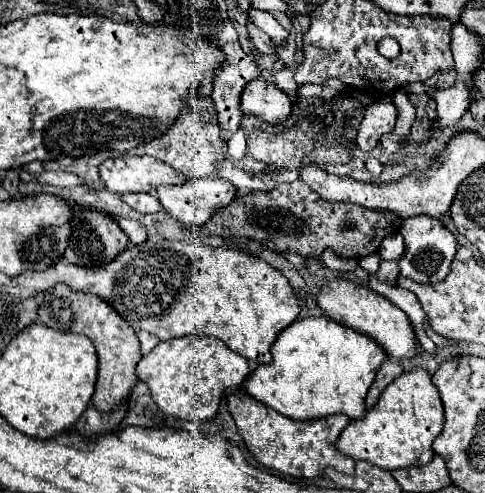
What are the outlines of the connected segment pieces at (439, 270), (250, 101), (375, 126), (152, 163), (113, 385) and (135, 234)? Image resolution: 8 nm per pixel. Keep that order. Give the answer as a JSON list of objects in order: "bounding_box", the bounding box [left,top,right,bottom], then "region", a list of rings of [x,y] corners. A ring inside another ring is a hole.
[{"bounding_box":[398,214,458,284],"region":[[[426,214],[408,218],[402,222],[400,234],[406,244],[406,250],[404,250],[402,258],[398,260],[400,274],[404,278],[412,278],[414,282],[428,284],[428,282],[440,282],[450,272],[450,264],[458,250],[458,242],[456,242],[456,236],[450,234],[440,220],[428,218]]]},{"bounding_box":[242,80,292,122],"region":[[[266,80],[250,82],[242,92],[242,112],[246,116],[260,116],[264,122],[284,122],[292,112],[292,100],[278,86]]]},{"bounding_box":[356,96,396,152],"region":[[[384,96],[378,102],[366,106],[366,114],[360,122],[356,144],[362,152],[372,152],[378,140],[392,132],[396,124],[396,106],[392,104],[392,96]]]},{"bounding_box":[100,156,186,194],"region":[[[118,156],[100,164],[100,178],[116,194],[154,192],[162,184],[184,184],[186,178],[152,156]]]},{"bounding_box":[38,284,142,410],"region":[[[56,284],[50,292],[44,292],[42,304],[38,308],[38,318],[50,328],[86,334],[94,342],[98,352],[98,380],[92,402],[98,410],[112,410],[132,394],[132,388],[138,380],[134,370],[138,360],[142,358],[140,342],[132,326],[124,318],[120,318],[120,314],[116,314],[116,310],[108,306],[108,302],[100,300],[100,296],[96,294],[76,292],[64,284]]]},{"bounding_box":[112,216,146,244],"region":[[[112,216],[118,226],[126,232],[126,236],[130,238],[132,244],[142,244],[146,240],[146,228],[138,222],[138,220],[132,220],[132,218],[120,218],[120,216]]]}]

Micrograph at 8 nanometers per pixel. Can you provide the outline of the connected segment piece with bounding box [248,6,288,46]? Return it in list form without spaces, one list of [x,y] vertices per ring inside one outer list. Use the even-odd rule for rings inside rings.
[[[250,6],[250,8],[248,8],[248,16],[252,18],[252,22],[254,22],[260,30],[264,30],[264,32],[272,38],[274,44],[286,46],[288,32],[276,22],[276,18],[274,18],[272,14],[268,14],[268,12],[264,12],[264,10],[258,10],[258,8]]]

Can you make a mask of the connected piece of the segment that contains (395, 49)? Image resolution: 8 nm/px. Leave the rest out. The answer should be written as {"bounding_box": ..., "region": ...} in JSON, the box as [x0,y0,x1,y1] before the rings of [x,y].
{"bounding_box":[377,38,400,58],"region":[[[382,38],[377,47],[379,52],[386,58],[396,58],[400,53],[400,46],[394,38]]]}

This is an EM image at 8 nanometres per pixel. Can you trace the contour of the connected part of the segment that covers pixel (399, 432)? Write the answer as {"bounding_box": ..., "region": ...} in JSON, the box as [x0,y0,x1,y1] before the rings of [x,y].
{"bounding_box":[336,368,444,470],"region":[[[412,368],[402,372],[400,378],[384,388],[378,404],[364,414],[364,418],[352,420],[340,434],[336,446],[342,454],[354,460],[372,462],[384,470],[424,466],[432,460],[432,442],[442,432],[444,410],[432,376],[424,368]]]}

